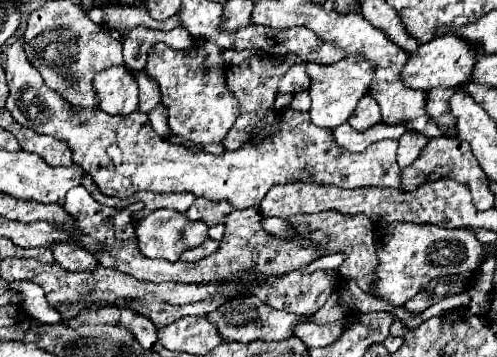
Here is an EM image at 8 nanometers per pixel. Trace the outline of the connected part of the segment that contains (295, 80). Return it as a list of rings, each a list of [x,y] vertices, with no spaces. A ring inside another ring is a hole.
[[[299,61],[295,63],[295,67],[291,67],[291,71],[287,71],[287,75],[283,75],[283,81],[279,83],[279,93],[307,91],[309,85],[311,85],[311,77],[305,69],[305,63]]]

